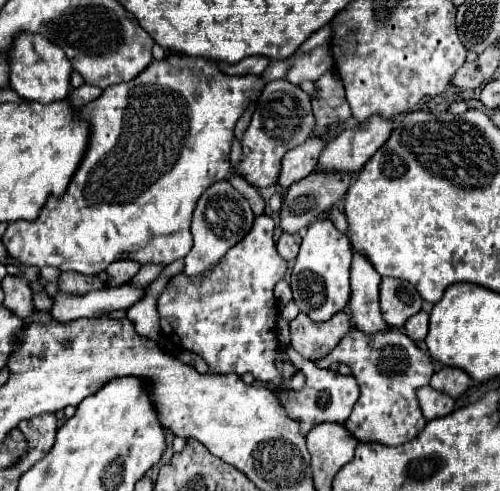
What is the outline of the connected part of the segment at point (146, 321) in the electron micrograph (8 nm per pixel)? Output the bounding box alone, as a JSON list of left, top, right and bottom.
[127,260,185,340]

